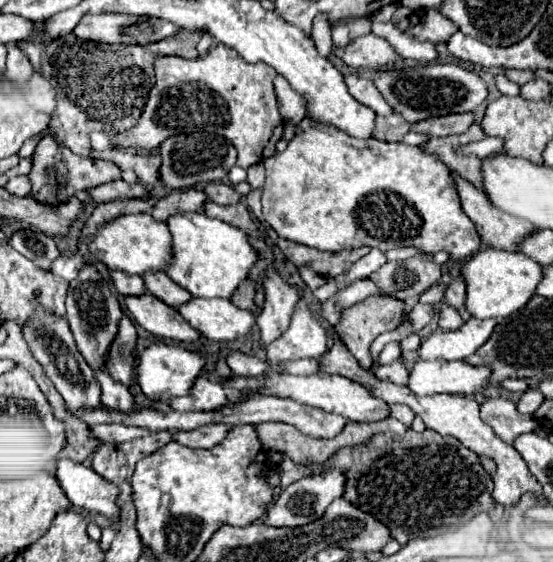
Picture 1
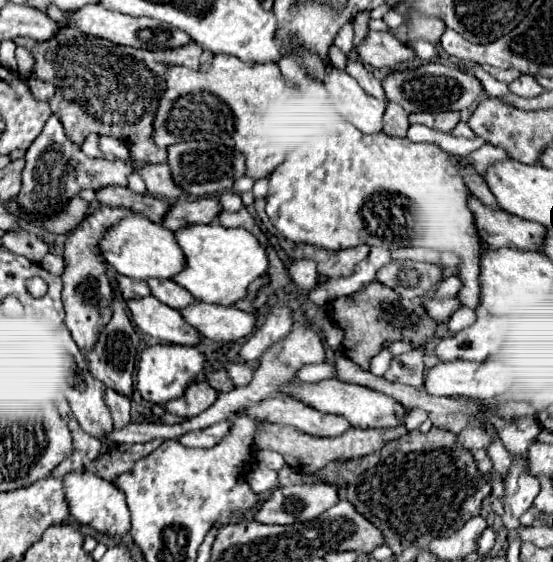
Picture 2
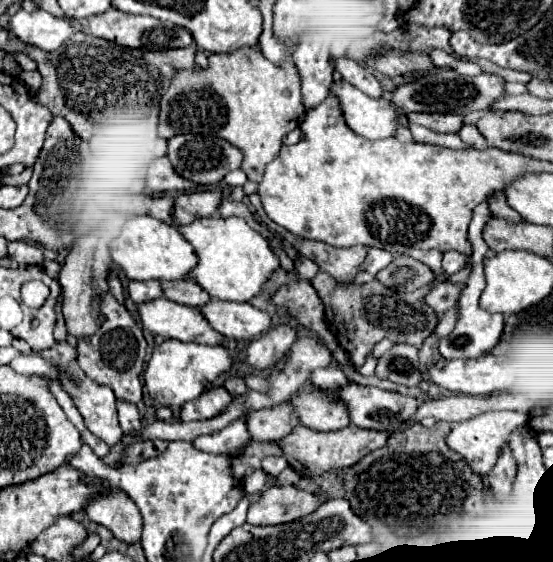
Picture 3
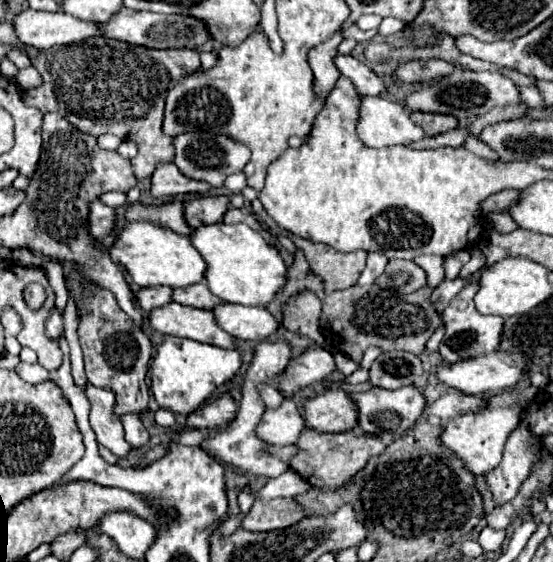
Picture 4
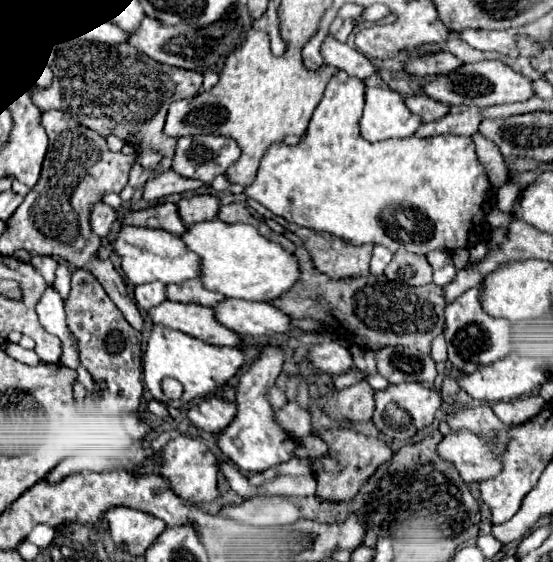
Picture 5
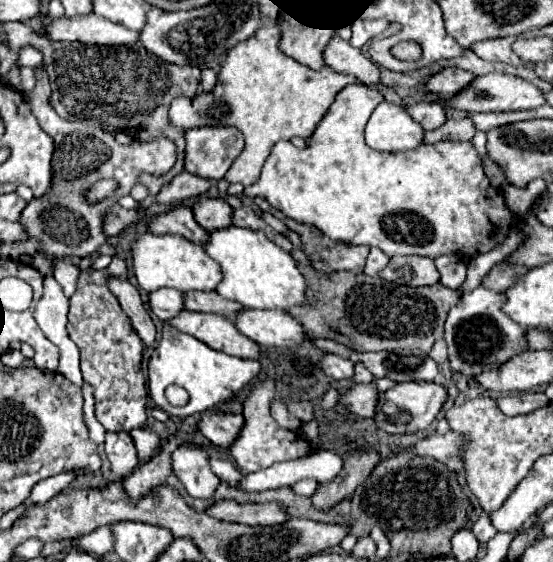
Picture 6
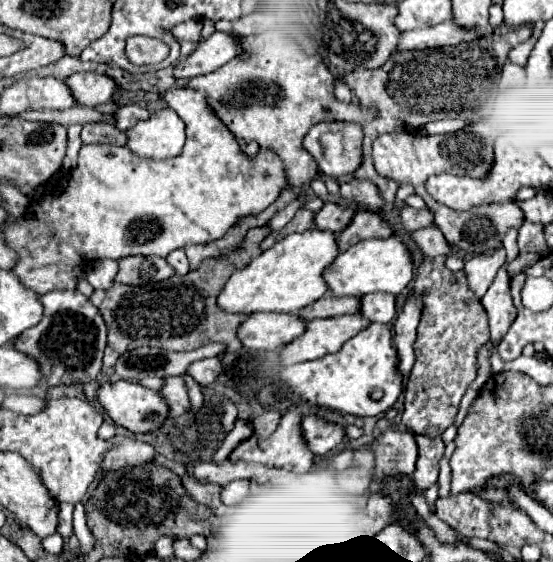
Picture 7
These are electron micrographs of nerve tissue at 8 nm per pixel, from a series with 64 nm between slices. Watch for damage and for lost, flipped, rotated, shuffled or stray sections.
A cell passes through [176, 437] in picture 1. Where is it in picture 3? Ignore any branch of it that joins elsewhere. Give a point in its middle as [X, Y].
[231, 438]

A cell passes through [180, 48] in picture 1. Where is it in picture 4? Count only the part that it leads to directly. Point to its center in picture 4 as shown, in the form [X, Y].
[102, 88]

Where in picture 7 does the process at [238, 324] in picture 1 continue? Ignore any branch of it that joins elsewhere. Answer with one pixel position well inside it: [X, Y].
[271, 331]

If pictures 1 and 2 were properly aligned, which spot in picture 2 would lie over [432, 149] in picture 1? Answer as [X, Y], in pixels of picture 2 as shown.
[428, 145]

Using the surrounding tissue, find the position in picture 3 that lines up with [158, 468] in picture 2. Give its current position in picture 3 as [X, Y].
[163, 468]

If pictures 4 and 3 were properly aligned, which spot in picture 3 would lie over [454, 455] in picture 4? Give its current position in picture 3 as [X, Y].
[453, 456]

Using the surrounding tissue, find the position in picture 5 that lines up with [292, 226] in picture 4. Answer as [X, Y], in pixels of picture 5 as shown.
[290, 219]

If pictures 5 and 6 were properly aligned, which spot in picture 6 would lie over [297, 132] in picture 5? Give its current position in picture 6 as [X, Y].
[300, 134]

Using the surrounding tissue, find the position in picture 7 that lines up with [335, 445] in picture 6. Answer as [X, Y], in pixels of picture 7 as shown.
[217, 445]

